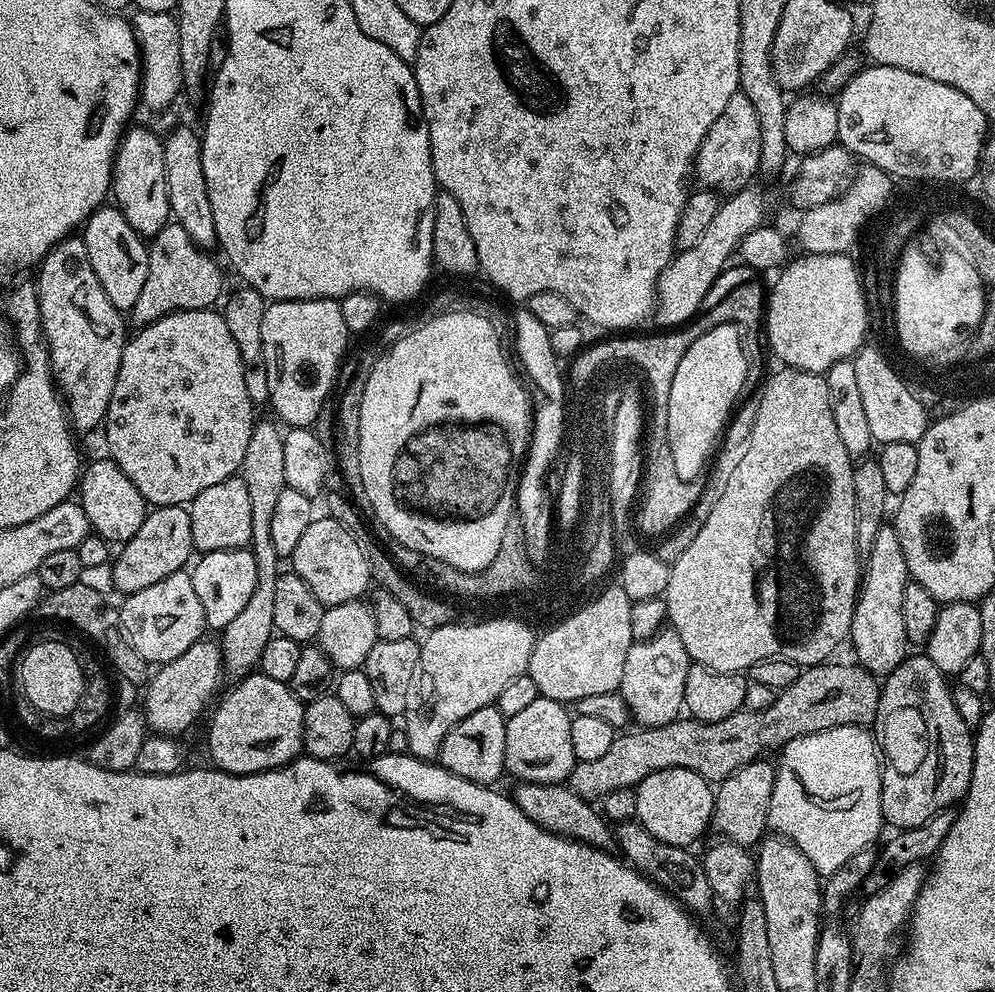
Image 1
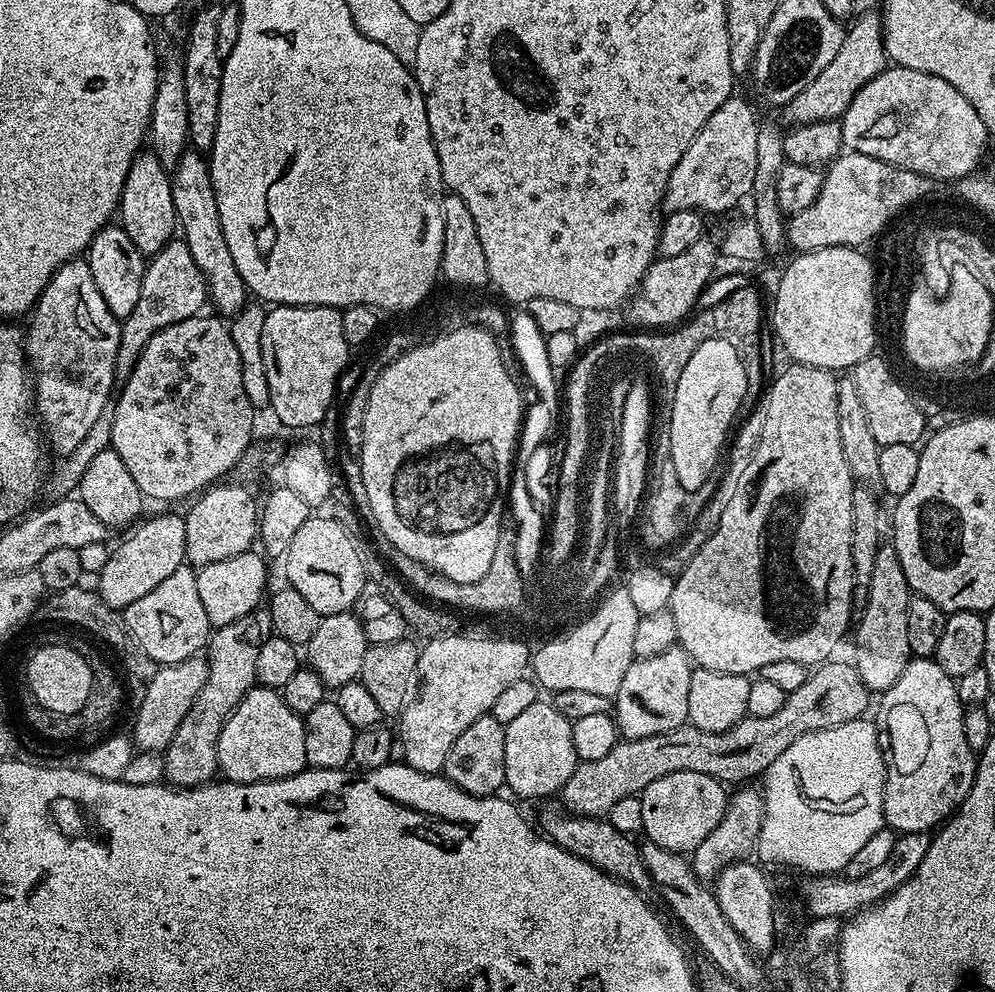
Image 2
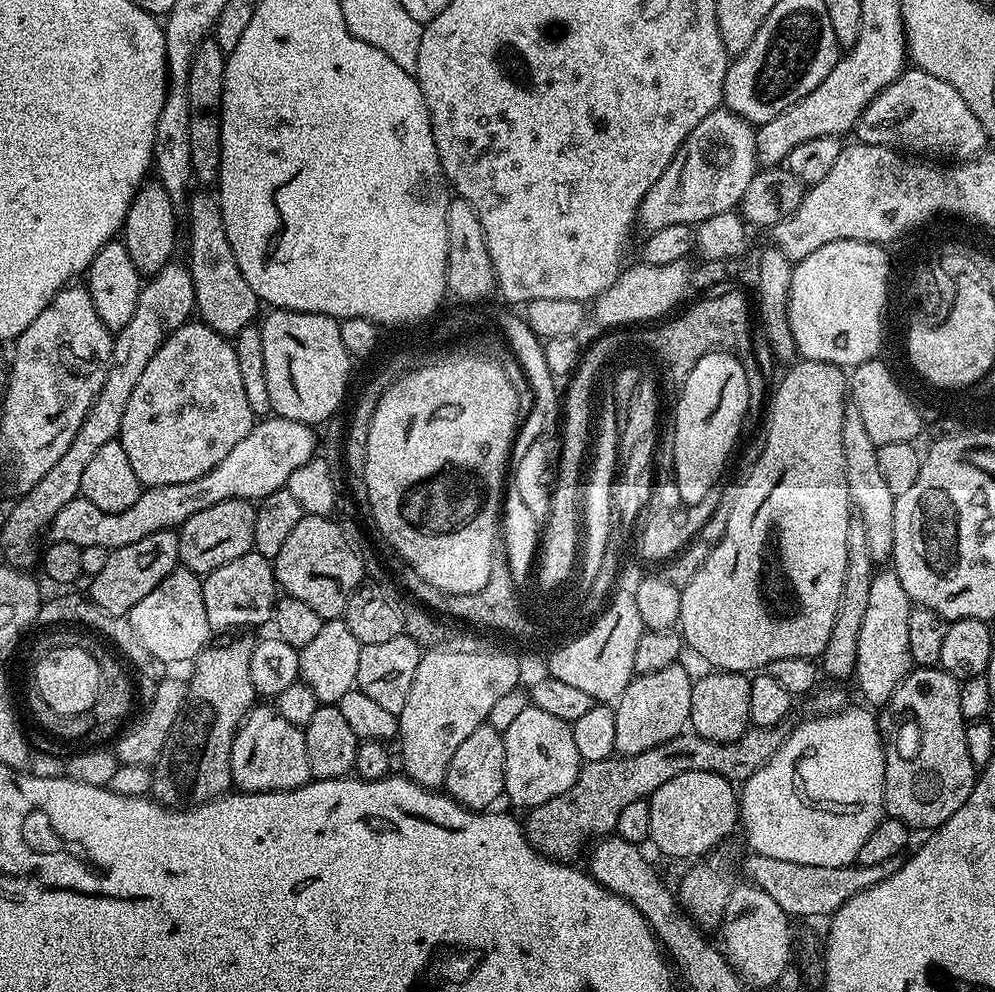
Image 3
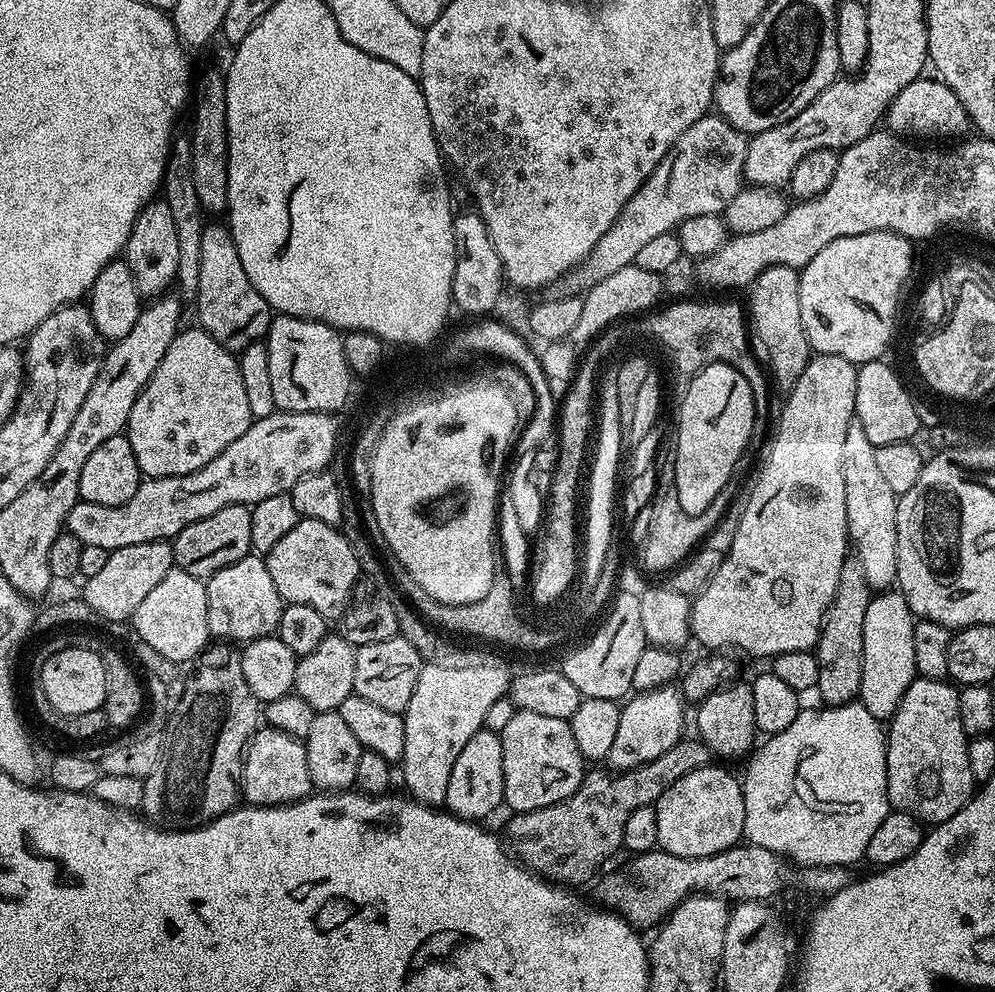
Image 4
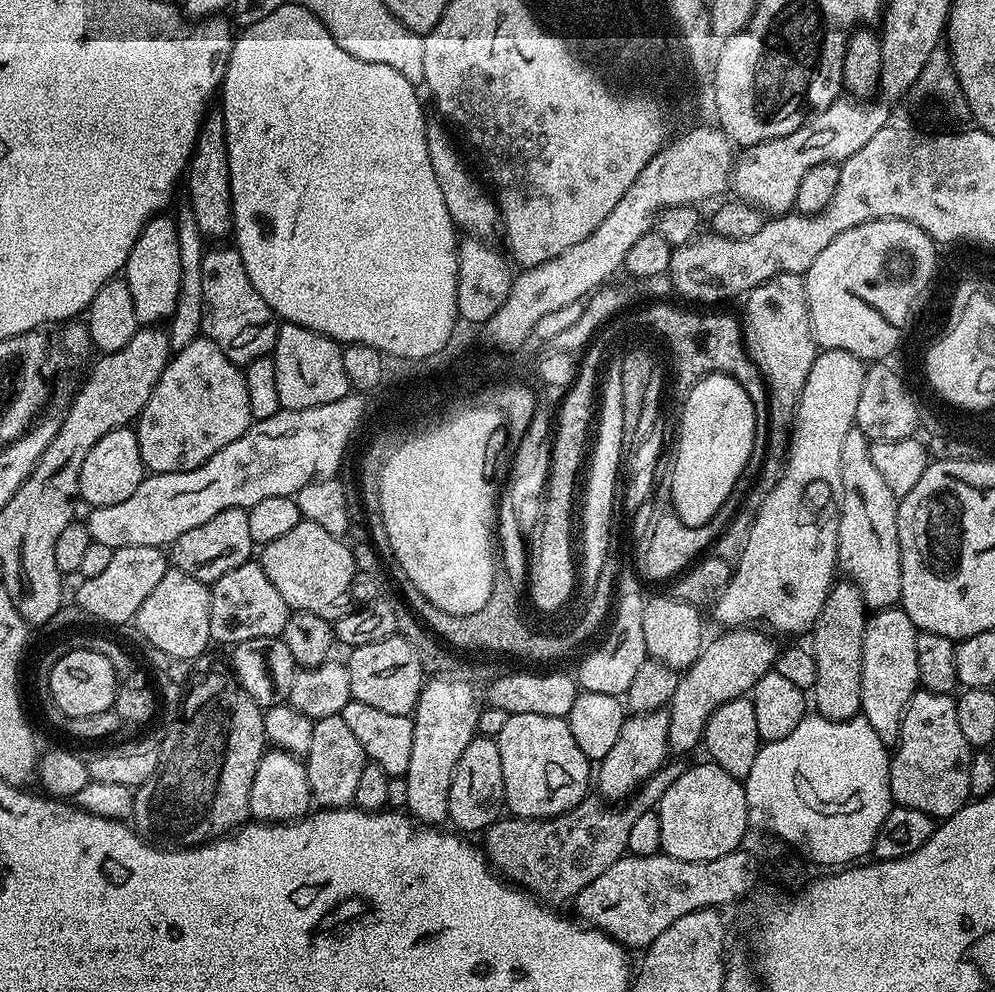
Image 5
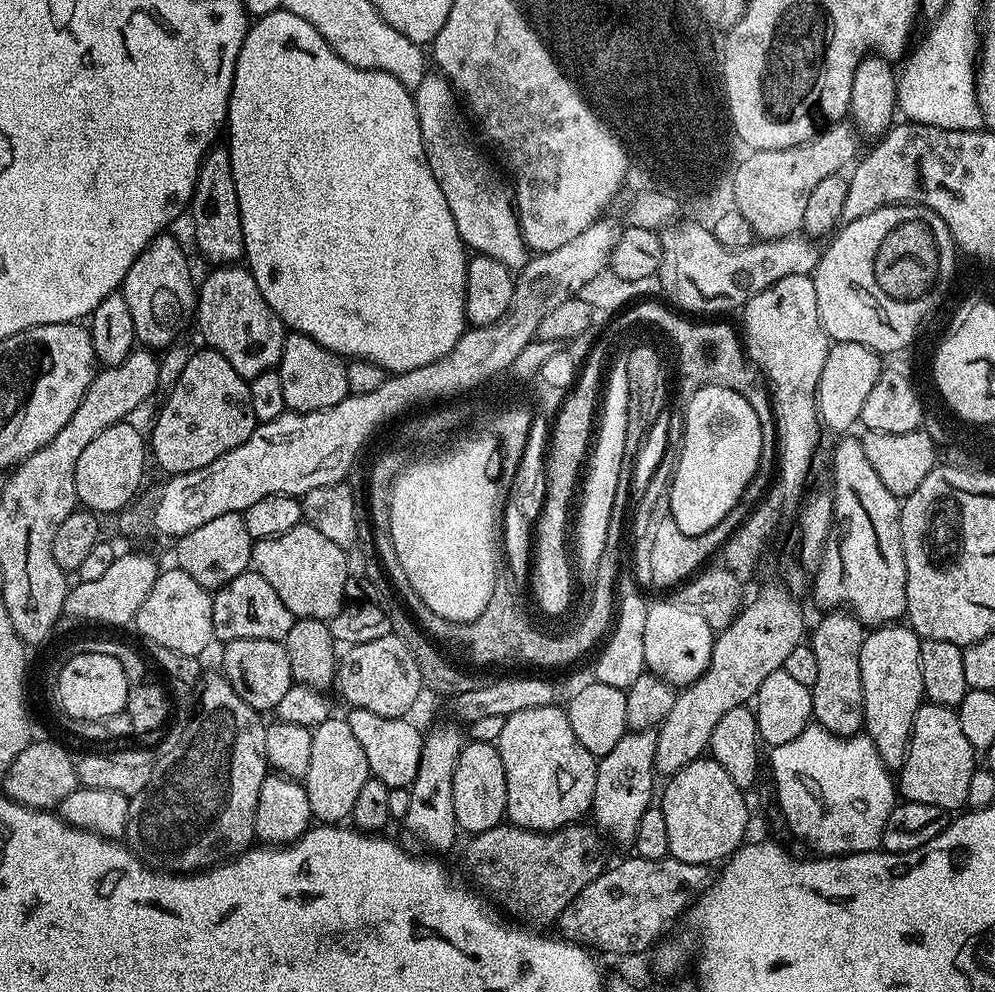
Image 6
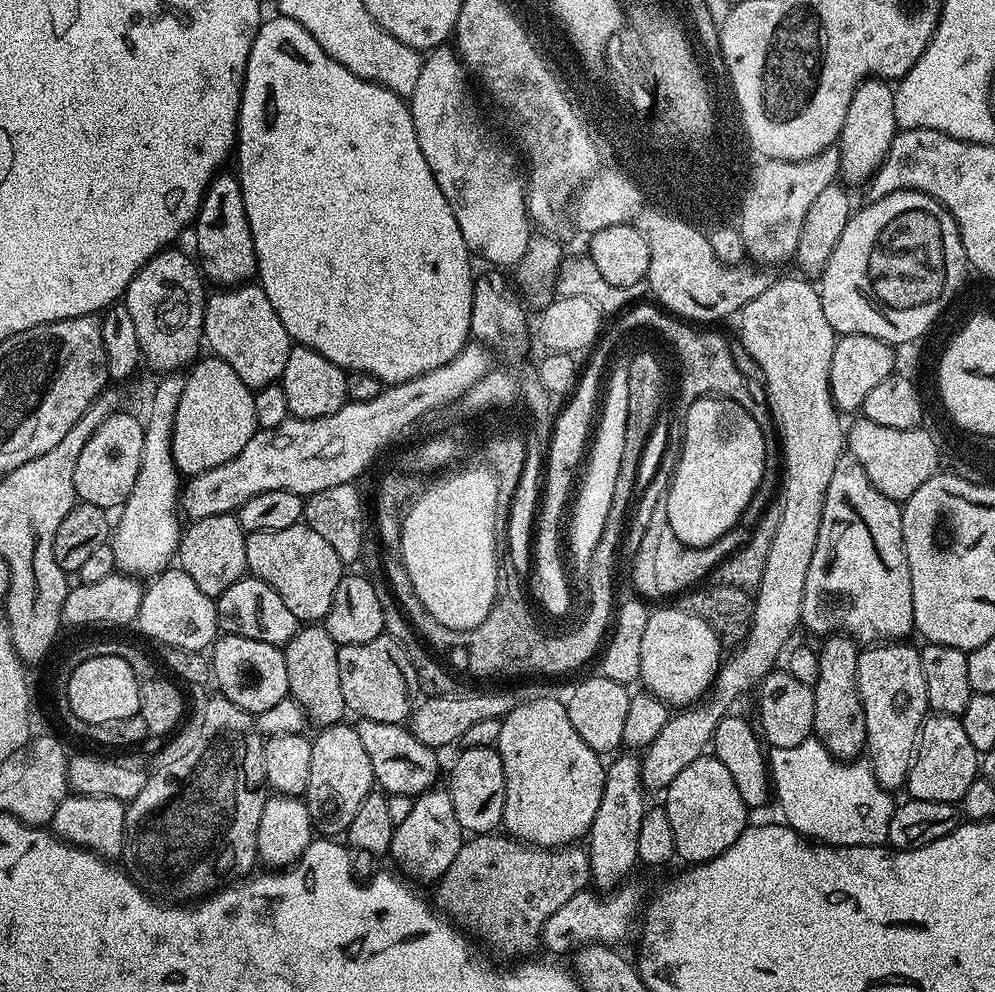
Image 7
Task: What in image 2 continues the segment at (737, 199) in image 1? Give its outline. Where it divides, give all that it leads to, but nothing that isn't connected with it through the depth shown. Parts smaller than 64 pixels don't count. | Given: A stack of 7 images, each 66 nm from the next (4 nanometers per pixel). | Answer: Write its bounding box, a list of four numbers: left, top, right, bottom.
[627,238,718,330]

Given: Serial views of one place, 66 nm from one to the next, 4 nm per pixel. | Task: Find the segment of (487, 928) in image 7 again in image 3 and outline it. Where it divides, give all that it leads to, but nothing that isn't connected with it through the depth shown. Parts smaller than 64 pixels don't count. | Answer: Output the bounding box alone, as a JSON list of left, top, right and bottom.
[523,726,785,861]

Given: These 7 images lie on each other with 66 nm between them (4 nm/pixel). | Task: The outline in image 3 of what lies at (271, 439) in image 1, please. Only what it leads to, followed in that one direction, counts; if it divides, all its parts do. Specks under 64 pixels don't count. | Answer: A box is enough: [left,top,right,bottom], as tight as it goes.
[151,634,258,810]

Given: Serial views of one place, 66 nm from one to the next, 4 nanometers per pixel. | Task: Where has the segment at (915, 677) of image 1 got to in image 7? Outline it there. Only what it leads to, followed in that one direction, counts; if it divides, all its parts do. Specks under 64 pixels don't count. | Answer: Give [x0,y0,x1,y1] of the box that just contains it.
[906,714,978,805]

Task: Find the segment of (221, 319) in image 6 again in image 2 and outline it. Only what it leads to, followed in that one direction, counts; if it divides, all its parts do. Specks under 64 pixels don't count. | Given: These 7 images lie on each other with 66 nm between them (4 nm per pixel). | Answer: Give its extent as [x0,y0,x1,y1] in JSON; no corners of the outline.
[171,150,250,318]

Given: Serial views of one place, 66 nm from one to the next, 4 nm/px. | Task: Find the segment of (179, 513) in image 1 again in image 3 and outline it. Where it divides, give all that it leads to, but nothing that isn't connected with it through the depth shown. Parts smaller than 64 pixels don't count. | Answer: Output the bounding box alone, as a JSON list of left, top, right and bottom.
[90,530,178,616]

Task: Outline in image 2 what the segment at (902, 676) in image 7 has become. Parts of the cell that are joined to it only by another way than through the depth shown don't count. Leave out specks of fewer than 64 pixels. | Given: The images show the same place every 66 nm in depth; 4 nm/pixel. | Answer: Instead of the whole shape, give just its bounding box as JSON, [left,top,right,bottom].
[854,546,912,694]

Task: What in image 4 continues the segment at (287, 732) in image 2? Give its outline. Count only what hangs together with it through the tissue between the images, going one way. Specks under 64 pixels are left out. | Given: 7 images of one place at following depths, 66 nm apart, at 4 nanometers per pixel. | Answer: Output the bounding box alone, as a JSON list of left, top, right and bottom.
[240,726,314,808]

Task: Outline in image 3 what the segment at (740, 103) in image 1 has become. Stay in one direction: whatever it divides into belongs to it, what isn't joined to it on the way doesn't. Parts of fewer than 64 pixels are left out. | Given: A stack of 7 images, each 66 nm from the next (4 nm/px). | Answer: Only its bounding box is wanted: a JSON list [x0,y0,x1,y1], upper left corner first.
[638,107,758,233]

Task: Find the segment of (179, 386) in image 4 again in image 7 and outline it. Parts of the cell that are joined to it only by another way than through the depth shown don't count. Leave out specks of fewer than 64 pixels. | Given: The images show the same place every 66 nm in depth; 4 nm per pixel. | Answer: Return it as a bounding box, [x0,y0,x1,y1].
[172,354,258,478]

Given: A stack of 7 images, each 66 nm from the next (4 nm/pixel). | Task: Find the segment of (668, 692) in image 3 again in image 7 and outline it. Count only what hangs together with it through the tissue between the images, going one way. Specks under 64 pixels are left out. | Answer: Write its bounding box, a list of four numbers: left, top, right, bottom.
[586,755,646,890]

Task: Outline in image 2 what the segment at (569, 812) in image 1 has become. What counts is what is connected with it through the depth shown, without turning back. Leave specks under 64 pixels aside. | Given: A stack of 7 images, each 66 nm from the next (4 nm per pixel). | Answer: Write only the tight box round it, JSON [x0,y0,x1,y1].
[538,802,653,890]

